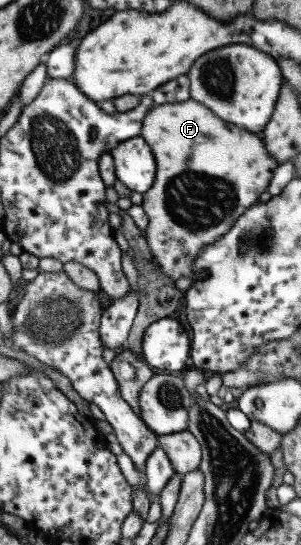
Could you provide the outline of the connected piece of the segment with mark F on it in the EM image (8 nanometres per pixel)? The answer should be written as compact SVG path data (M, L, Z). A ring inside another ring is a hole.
M190 98L153 105L142 120L139 136L150 146L155 161L153 182L142 194L140 205L148 220L143 236L152 262L172 281L182 277L190 279L190 266L196 254L224 235L238 215L259 201L258 195L266 191L277 163L264 147L260 134L220 121L212 111Z

